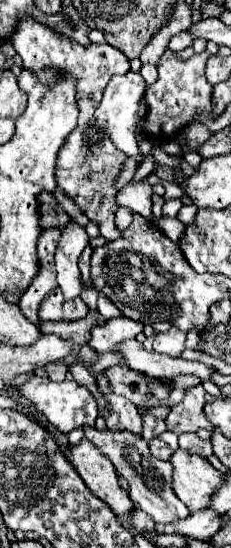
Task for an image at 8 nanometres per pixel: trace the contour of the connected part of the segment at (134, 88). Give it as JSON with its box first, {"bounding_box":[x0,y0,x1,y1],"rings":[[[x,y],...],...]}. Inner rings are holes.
{"bounding_box":[86,72,146,164],"rings":[[[128,72],[128,74],[124,74],[124,76],[114,76],[114,78],[108,82],[108,86],[106,86],[106,90],[104,90],[104,98],[102,98],[102,102],[100,102],[96,114],[94,114],[94,118],[96,118],[96,128],[90,126],[90,130],[86,130],[88,138],[94,140],[94,142],[98,142],[98,140],[100,140],[98,130],[100,130],[100,126],[104,126],[106,132],[108,132],[108,136],[110,136],[110,140],[116,144],[116,148],[120,148],[124,154],[128,154],[130,158],[134,158],[136,164],[142,164],[142,162],[144,162],[144,154],[138,150],[136,124],[138,124],[138,120],[140,120],[140,116],[138,116],[138,106],[140,106],[140,100],[142,100],[144,92],[146,92],[146,80],[142,78],[142,74],[138,74],[138,72]]]}

